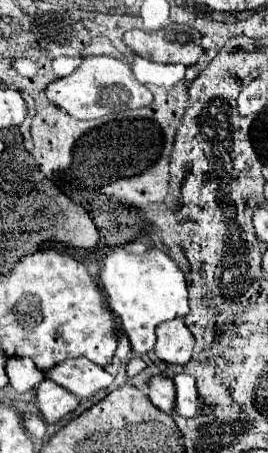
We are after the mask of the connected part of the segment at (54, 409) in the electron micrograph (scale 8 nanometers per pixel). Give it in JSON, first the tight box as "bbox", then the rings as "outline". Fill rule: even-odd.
{"bbox":[36,380,80,424],"outline":[[[44,380],[38,386],[36,398],[38,398],[40,412],[48,424],[54,424],[60,418],[64,418],[66,414],[74,412],[80,404],[80,400],[72,392],[64,390],[62,386],[56,386],[56,382],[48,382],[48,380]]]}

